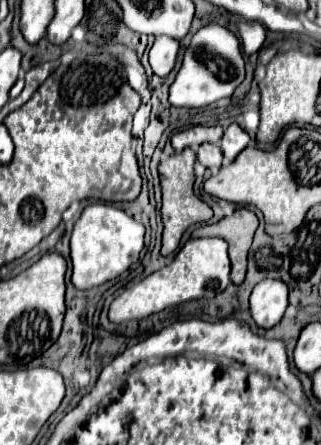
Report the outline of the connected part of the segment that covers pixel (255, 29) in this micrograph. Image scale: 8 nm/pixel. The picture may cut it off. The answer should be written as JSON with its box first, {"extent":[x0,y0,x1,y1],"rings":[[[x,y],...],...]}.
{"extent":[238,22,266,54],"rings":[[[240,22],[238,30],[240,30],[240,38],[246,54],[254,54],[262,48],[266,40],[266,28],[260,22]]]}

